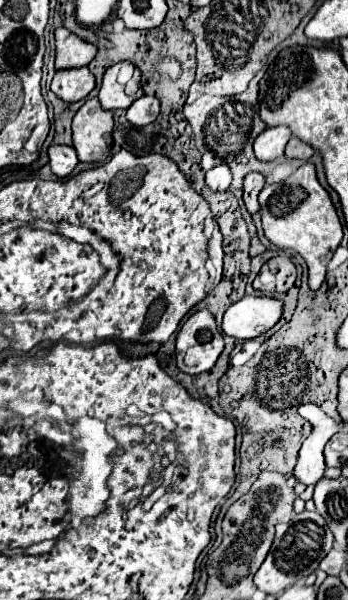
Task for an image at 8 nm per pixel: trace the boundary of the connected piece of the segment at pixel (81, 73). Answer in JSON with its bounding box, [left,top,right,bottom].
[51,67,95,103]

